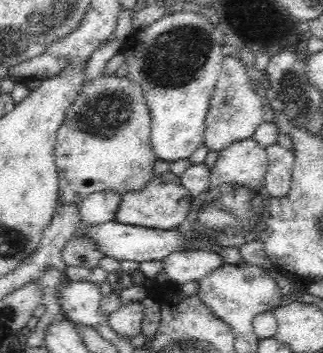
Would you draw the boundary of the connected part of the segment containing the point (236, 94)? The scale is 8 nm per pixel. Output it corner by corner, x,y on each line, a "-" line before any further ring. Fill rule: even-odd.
226,57
223,62
206,114
203,141
209,151
216,152
222,152
232,143
252,138
258,125
264,122
262,117
266,109
263,99
255,90
254,80
248,76
248,65
236,57

